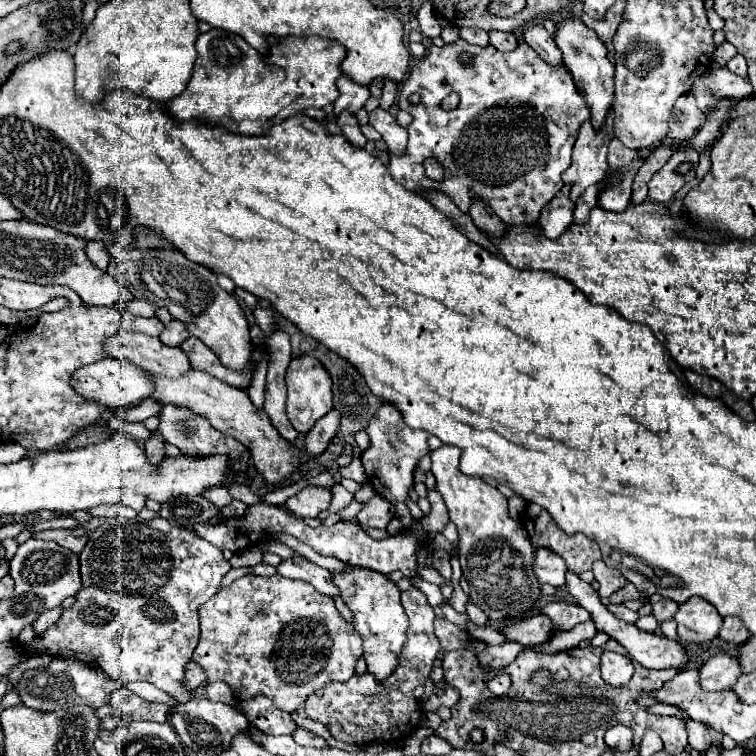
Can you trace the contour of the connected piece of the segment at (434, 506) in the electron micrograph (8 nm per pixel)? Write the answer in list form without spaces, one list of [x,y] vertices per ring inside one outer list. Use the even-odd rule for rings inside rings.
[[[435,488],[427,492],[427,500],[431,502],[431,510],[429,510],[429,514],[425,514],[425,516],[421,518],[421,524],[423,524],[425,532],[437,534],[437,532],[441,532],[441,528],[443,528],[443,526],[447,524],[447,520],[449,520],[447,508],[445,508],[443,498],[439,496],[439,492],[437,492]]]

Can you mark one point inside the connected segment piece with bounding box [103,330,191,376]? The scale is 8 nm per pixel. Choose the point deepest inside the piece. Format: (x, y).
(144, 351)

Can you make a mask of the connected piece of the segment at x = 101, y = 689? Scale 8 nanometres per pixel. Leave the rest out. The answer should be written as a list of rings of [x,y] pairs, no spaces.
[[[53,658],[49,666],[27,670],[17,686],[21,702],[37,710],[69,708],[75,704],[91,704],[93,708],[99,708],[109,704],[109,696],[115,688],[121,688],[121,682],[111,680],[103,670],[95,666],[73,658]]]

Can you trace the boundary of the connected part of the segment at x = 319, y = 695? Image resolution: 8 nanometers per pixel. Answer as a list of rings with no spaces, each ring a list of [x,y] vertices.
[[[409,588],[401,594],[401,604],[409,618],[407,642],[399,652],[397,670],[385,682],[377,682],[373,674],[365,672],[345,682],[327,682],[305,700],[305,712],[309,718],[323,722],[331,736],[347,744],[369,744],[385,740],[387,744],[401,744],[411,736],[423,720],[423,710],[413,696],[417,684],[423,684],[433,668],[433,660],[439,652],[439,640],[433,632],[435,612],[429,606],[423,592]]]

